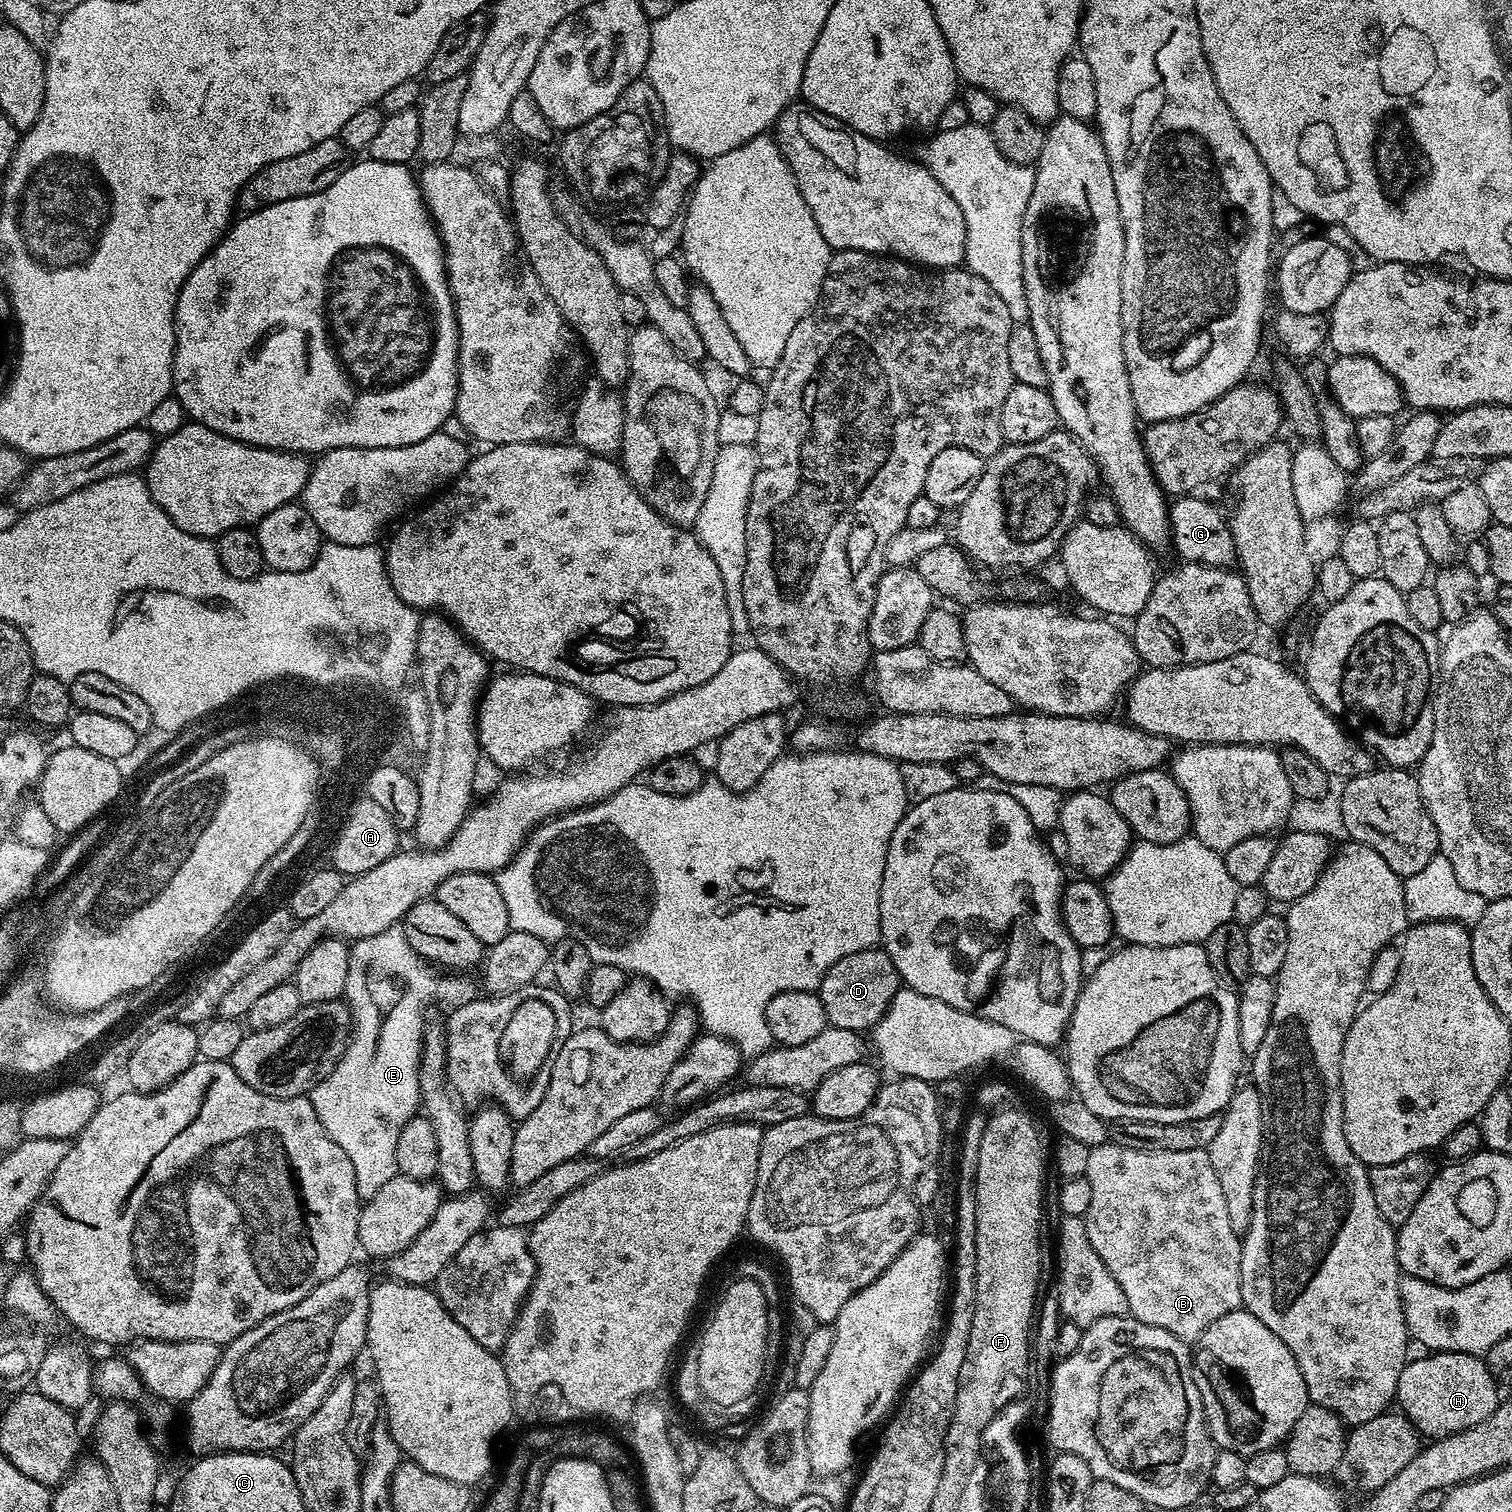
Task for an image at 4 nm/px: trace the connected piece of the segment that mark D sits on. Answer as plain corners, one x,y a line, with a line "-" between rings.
879,947
848,954
823,976
818,989
828,1023
833,1028
866,1032
882,1019
889,1003
902,986
900,975
889,956

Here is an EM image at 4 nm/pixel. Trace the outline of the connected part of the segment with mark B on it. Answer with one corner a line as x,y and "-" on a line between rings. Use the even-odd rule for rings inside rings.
1115,1142
1099,1144
1090,1151
1083,1176
1090,1182
1090,1210
1084,1215
1090,1246
1106,1262
1114,1282
1122,1286
1133,1318
1146,1326
1158,1326
1179,1340
1195,1342
1210,1322
1241,1307
1242,1236
1230,1226
1222,1185
1205,1149
1130,1150

